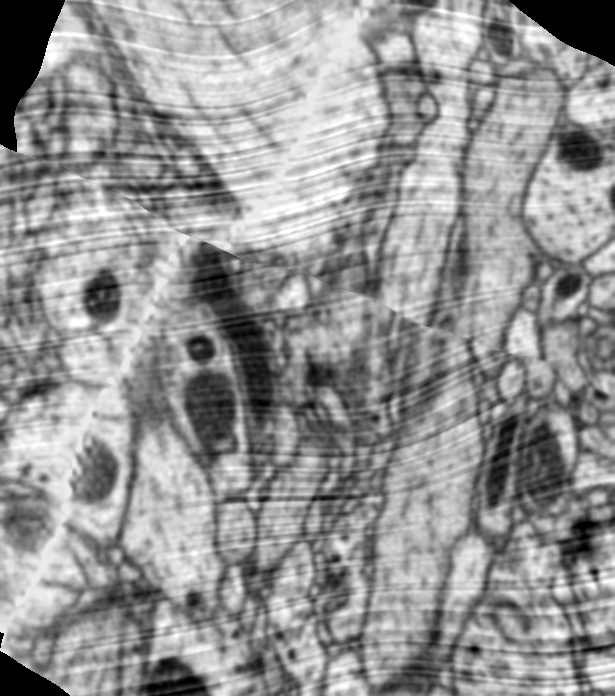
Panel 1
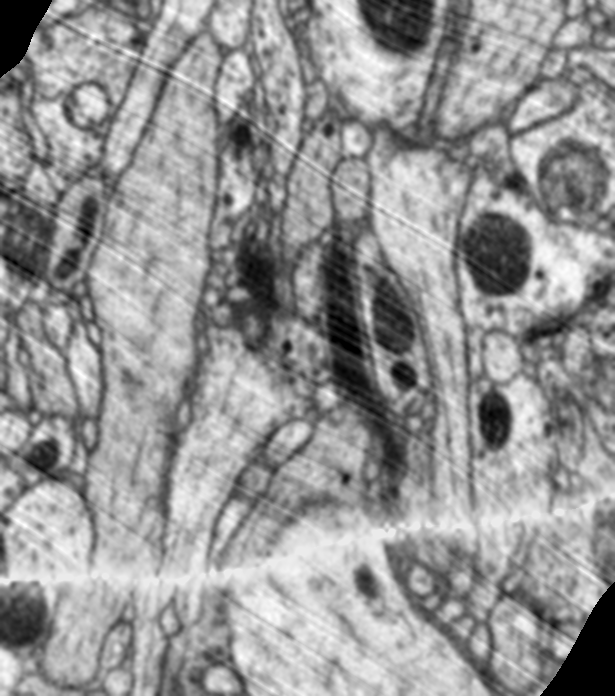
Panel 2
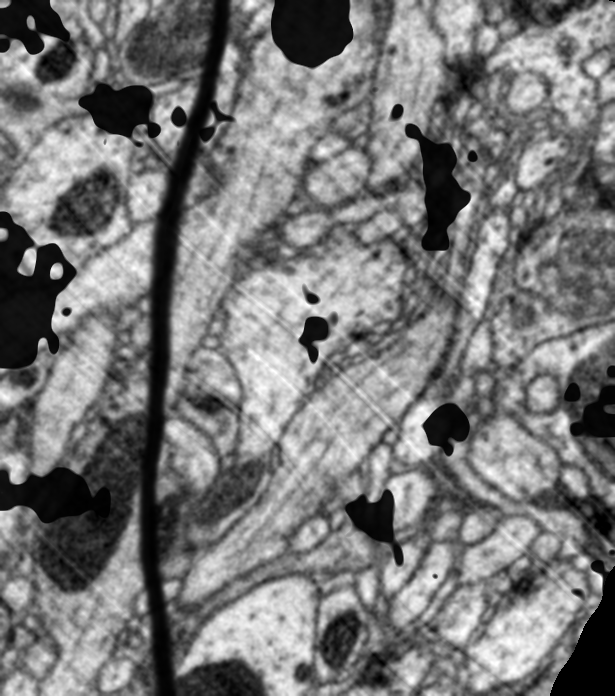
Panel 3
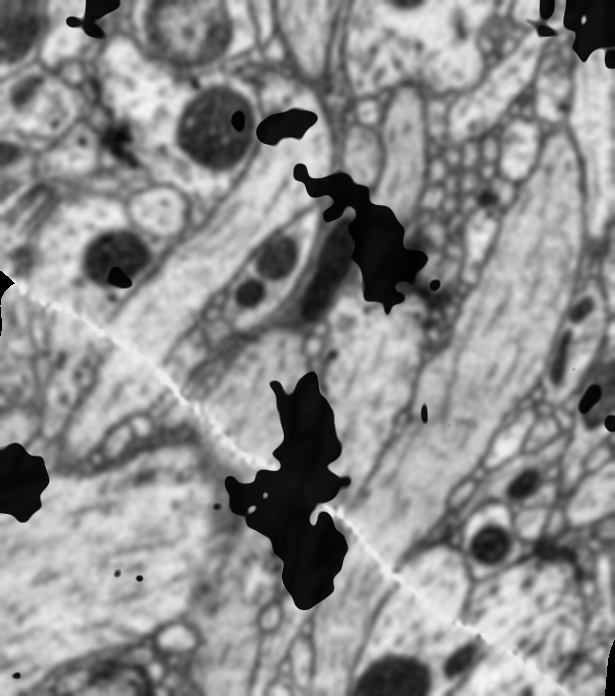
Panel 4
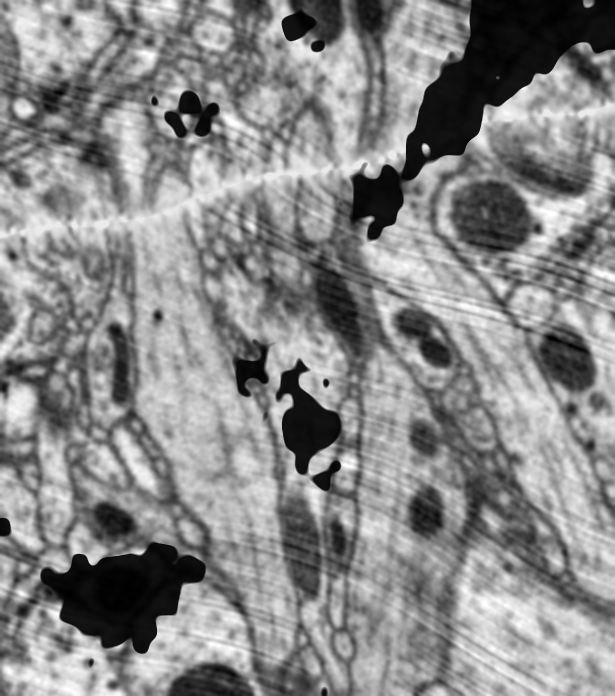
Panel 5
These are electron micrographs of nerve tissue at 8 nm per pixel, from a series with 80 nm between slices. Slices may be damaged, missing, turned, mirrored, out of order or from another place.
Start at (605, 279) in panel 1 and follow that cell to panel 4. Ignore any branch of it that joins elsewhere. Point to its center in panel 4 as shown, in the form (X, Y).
(531, 521)

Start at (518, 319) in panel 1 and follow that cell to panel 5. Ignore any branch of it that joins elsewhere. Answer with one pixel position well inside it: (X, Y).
(144, 482)

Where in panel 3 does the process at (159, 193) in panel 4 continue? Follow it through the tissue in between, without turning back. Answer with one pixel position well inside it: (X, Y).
(151, 194)

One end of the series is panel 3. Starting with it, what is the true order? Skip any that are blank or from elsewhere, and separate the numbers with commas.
3, 5, 4, 2, 1

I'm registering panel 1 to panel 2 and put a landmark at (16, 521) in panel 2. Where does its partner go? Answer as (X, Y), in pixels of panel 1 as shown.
(601, 225)

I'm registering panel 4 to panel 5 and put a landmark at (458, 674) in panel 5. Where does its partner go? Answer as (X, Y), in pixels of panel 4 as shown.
(154, 604)

